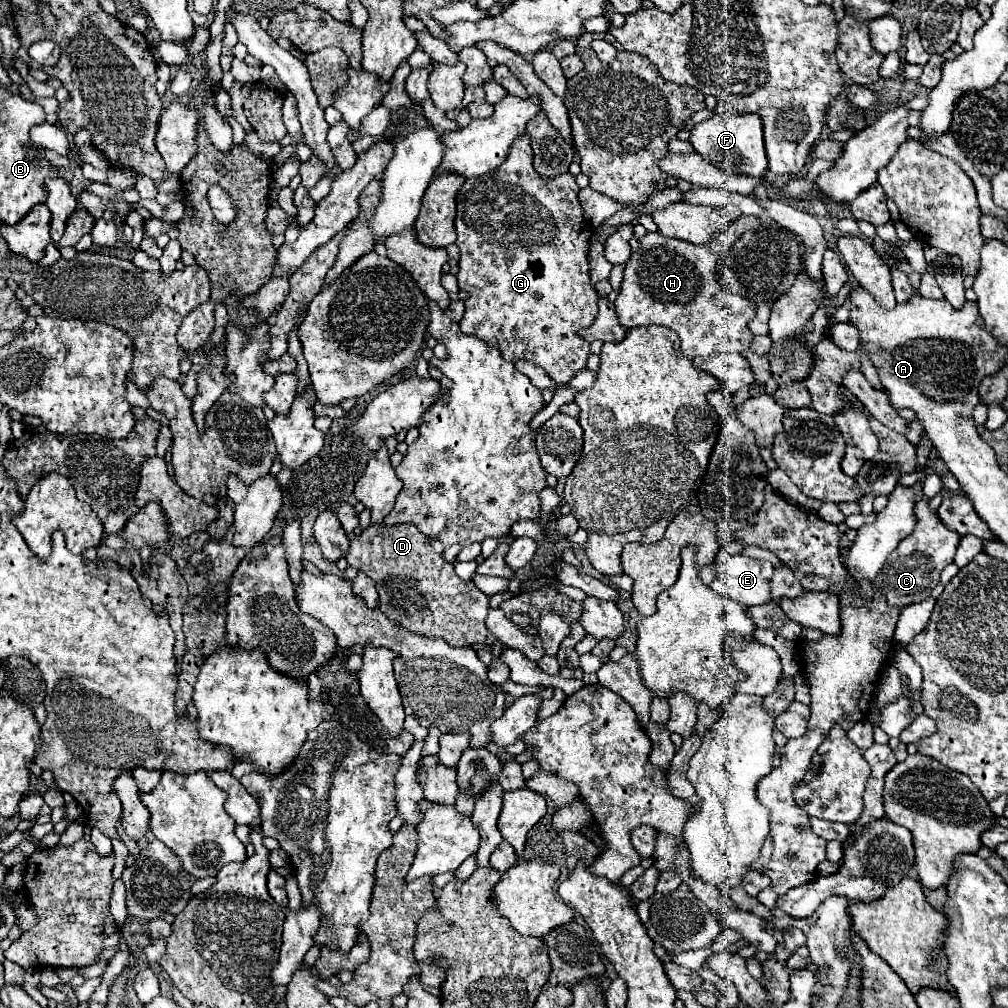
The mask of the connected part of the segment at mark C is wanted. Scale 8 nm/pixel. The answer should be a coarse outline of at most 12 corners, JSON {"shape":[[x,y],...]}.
{"shape":[[926,499],[872,581],[898,609],[930,597],[960,537]]}

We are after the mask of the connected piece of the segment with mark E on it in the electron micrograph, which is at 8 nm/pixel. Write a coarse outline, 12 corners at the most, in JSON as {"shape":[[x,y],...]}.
{"shape":[[730,555],[714,557],[718,595],[744,607],[770,601],[772,563]]}

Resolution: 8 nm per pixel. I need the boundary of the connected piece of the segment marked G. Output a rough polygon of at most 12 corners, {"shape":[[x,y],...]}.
{"shape":[[526,133],[456,195],[464,335],[562,385],[598,295]]}

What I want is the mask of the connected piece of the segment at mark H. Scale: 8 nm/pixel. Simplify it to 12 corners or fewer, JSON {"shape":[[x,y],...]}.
{"shape":[[742,215],[708,245],[646,233],[614,303],[686,357],[744,353],[756,307],[716,279]]}

